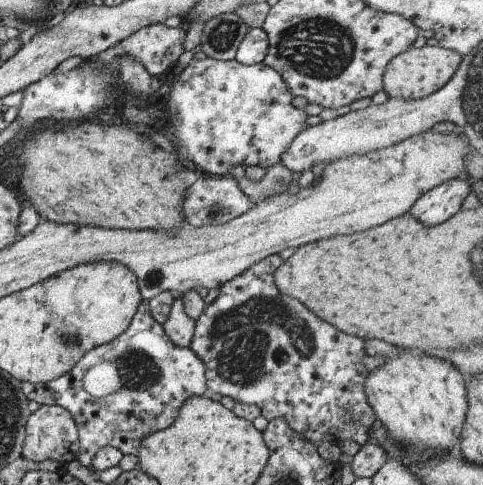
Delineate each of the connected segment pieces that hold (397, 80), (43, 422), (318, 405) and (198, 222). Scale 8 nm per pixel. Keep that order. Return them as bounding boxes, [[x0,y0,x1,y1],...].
[[383,45,462,100],[22,405,79,468],[190,255,376,445],[182,176,255,227]]

